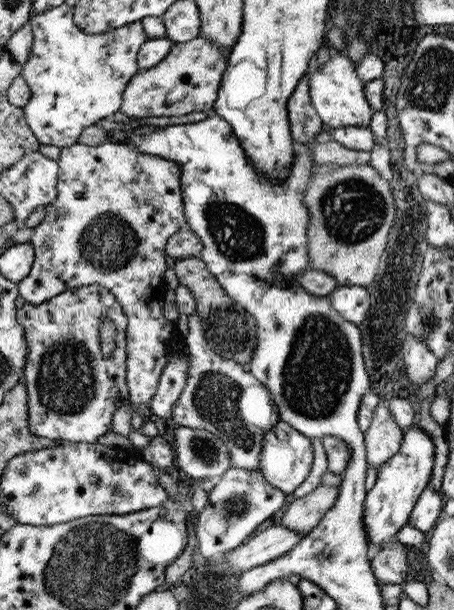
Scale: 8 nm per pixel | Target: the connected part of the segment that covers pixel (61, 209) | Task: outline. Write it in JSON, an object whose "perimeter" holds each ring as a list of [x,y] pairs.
{"perimeter":[[[111,140],[102,145],[88,146],[82,143],[75,143],[71,146],[61,148],[60,164],[62,172],[58,178],[58,198],[47,205],[45,219],[34,229],[31,245],[34,247],[34,266],[31,267],[30,274],[22,282],[19,282],[19,292],[27,303],[41,304],[50,298],[61,294],[70,288],[87,286],[99,283],[110,289],[117,297],[118,303],[128,316],[128,337],[127,337],[127,380],[130,384],[130,403],[141,404],[149,402],[157,394],[158,385],[162,379],[162,373],[167,366],[167,354],[165,354],[165,340],[171,336],[172,322],[163,318],[163,302],[165,302],[165,288],[163,288],[163,277],[168,269],[165,264],[165,242],[169,242],[170,236],[177,234],[187,226],[186,206],[182,188],[182,168],[165,158],[159,156],[149,156],[141,154],[137,147],[132,147],[125,142],[114,143]]]}

